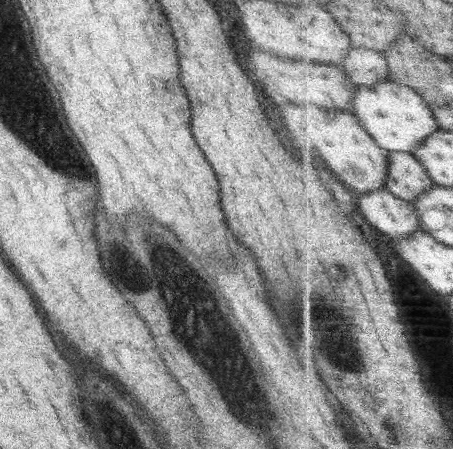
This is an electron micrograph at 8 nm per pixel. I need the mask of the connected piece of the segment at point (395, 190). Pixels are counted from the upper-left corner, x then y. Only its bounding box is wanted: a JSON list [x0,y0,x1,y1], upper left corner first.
[386,152,434,203]

